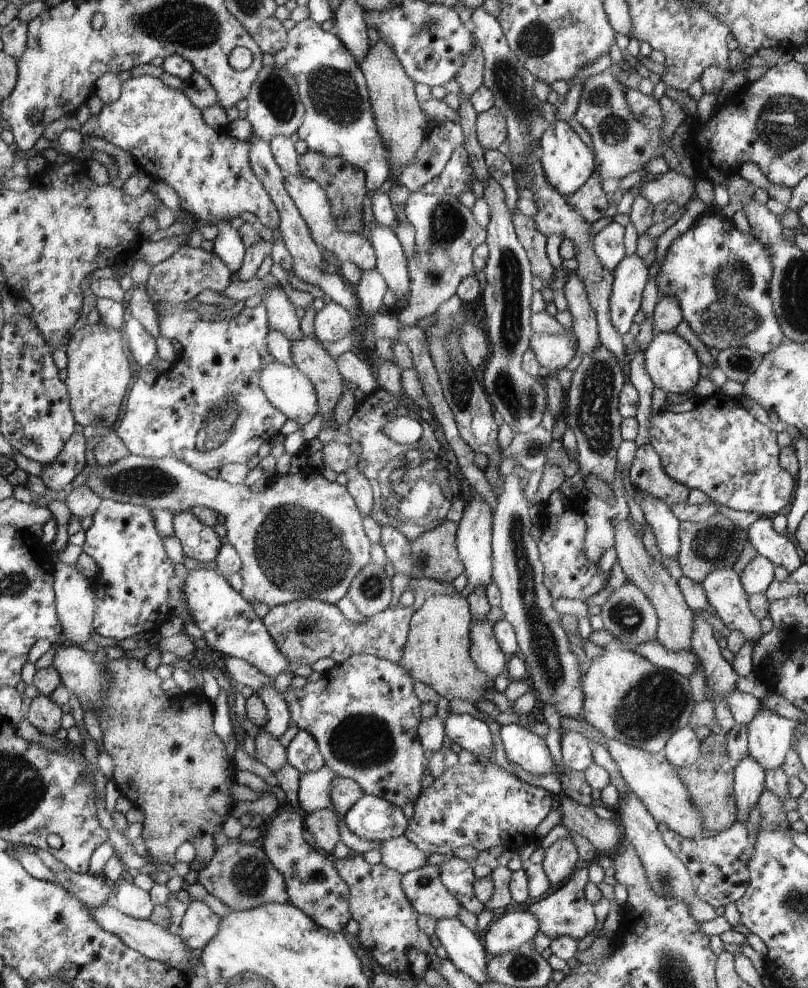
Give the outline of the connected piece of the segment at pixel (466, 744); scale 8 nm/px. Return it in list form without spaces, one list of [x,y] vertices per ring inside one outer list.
[[[467,713],[450,715],[445,722],[446,735],[461,750],[468,750],[481,763],[494,763],[494,745],[486,723]]]

